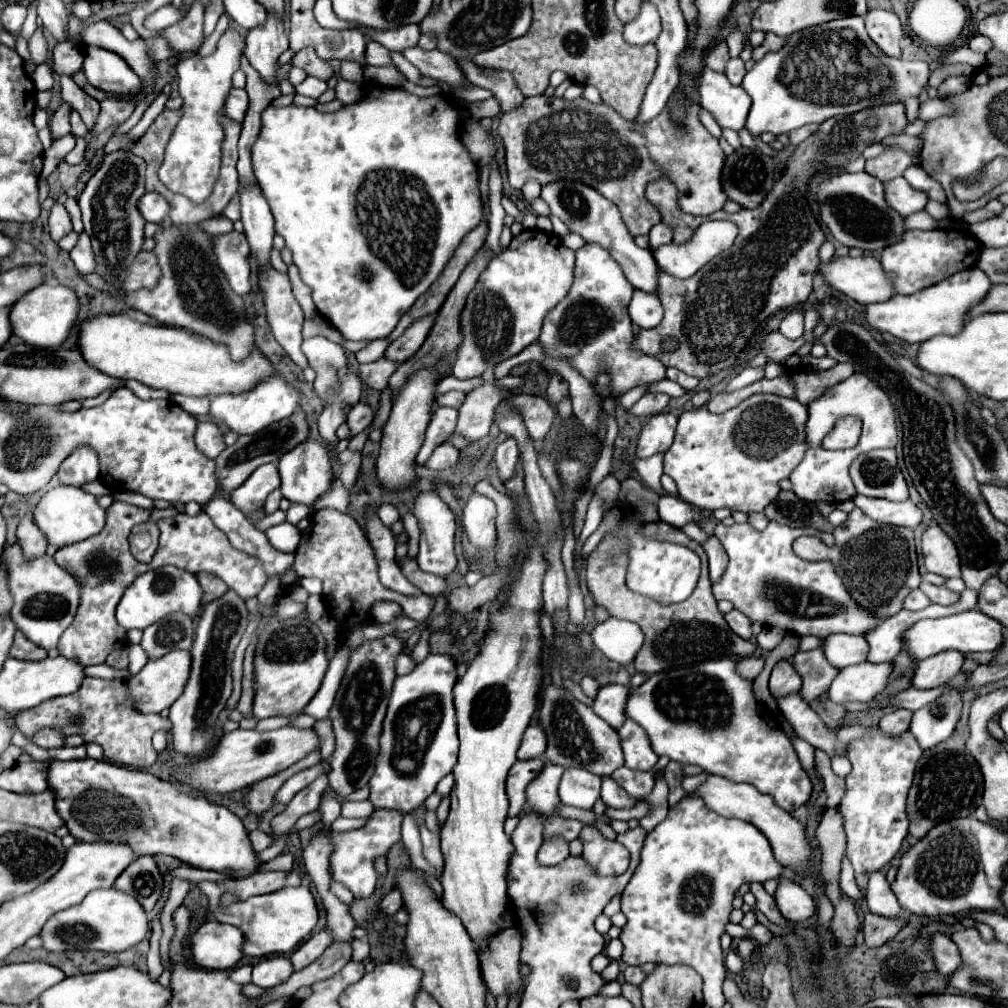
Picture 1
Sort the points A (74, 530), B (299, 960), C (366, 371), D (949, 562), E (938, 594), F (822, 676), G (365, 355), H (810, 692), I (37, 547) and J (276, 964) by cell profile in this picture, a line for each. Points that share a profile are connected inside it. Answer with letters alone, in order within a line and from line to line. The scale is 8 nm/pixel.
A
B
C
D
E
F H
G
I
J

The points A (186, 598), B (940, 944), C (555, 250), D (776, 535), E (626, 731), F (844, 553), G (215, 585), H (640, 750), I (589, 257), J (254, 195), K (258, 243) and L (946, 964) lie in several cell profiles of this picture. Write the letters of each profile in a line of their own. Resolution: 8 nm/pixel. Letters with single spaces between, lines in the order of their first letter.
A
B L
C
D
E H
F
G
I
J K

